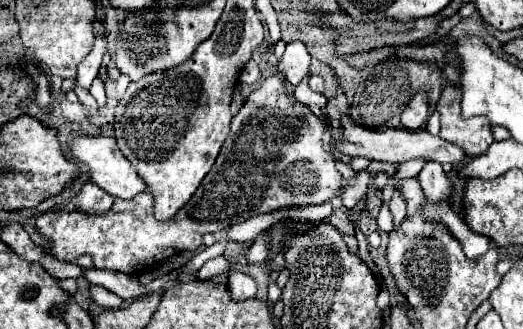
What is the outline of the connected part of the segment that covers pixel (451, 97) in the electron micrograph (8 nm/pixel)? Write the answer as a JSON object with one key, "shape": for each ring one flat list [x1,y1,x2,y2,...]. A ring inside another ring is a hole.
{"shape":[[452,85,442,87,442,97,436,105,442,123,440,137,460,145,468,157,478,157,494,143,492,123,486,117,464,119,460,113,460,97,460,89]]}

